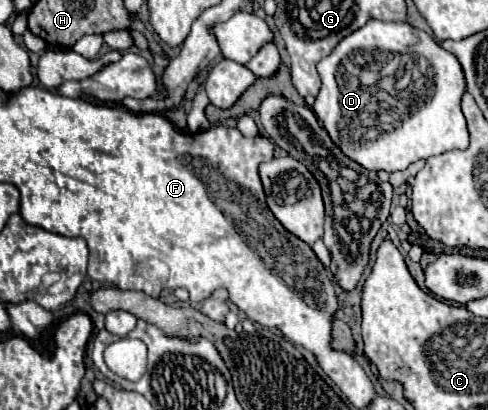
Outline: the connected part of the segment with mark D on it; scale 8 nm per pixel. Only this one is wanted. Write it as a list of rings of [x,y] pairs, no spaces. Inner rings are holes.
[[[369,20],[363,28],[343,38],[337,48],[319,62],[317,70],[321,74],[323,86],[317,94],[313,110],[323,122],[331,140],[363,168],[375,172],[395,172],[405,170],[409,164],[421,158],[431,158],[447,150],[467,148],[469,132],[461,112],[461,98],[465,92],[465,76],[461,64],[427,32],[413,28],[407,22],[397,24]],[[387,68],[391,72],[391,88],[383,88]]]

